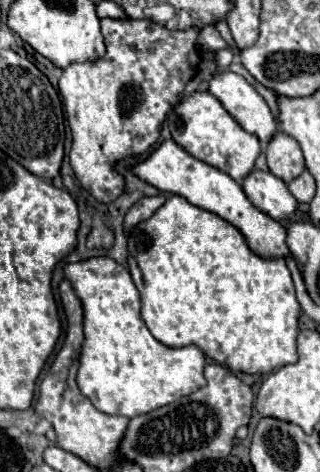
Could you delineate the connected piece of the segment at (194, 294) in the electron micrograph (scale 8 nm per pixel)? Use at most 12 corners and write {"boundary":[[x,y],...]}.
{"boundary":[[180,195],[128,237],[142,319],[232,371],[298,361],[282,259]]}

